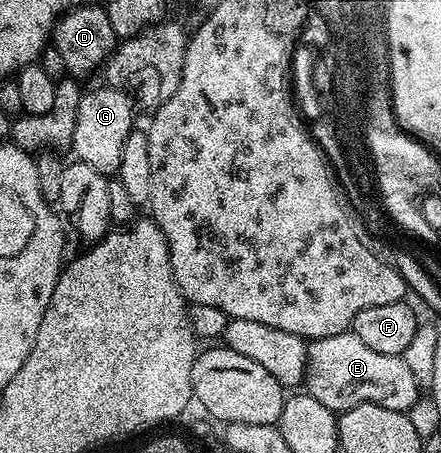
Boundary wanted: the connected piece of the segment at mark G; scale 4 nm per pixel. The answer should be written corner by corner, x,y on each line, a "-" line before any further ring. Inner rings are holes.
101,85
95,91
81,96
78,108
74,110
76,126
73,129
71,150
75,151
77,160
92,165
94,169
105,175
112,175
119,167
122,147
128,134
134,129
135,104
129,95
117,91
109,85

